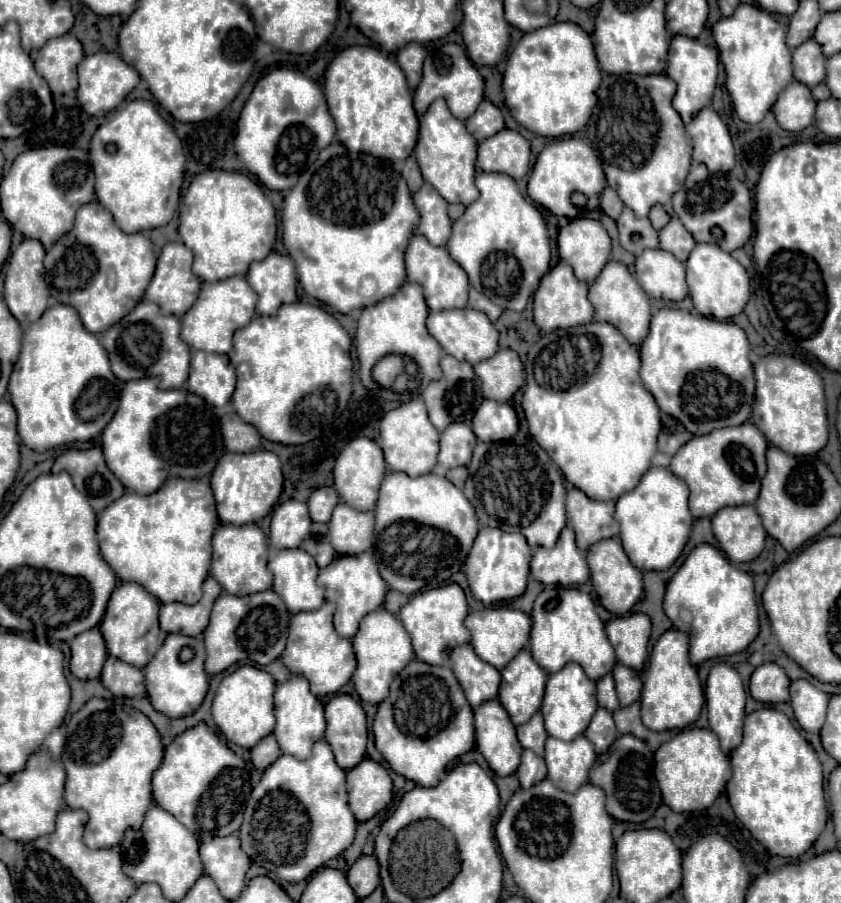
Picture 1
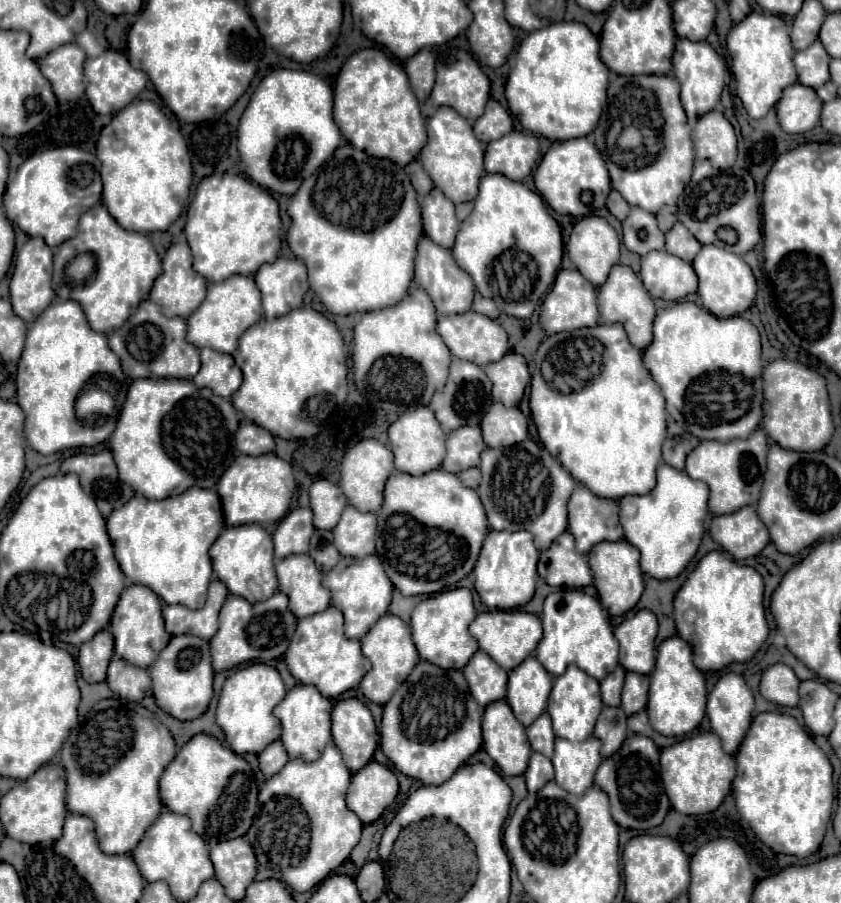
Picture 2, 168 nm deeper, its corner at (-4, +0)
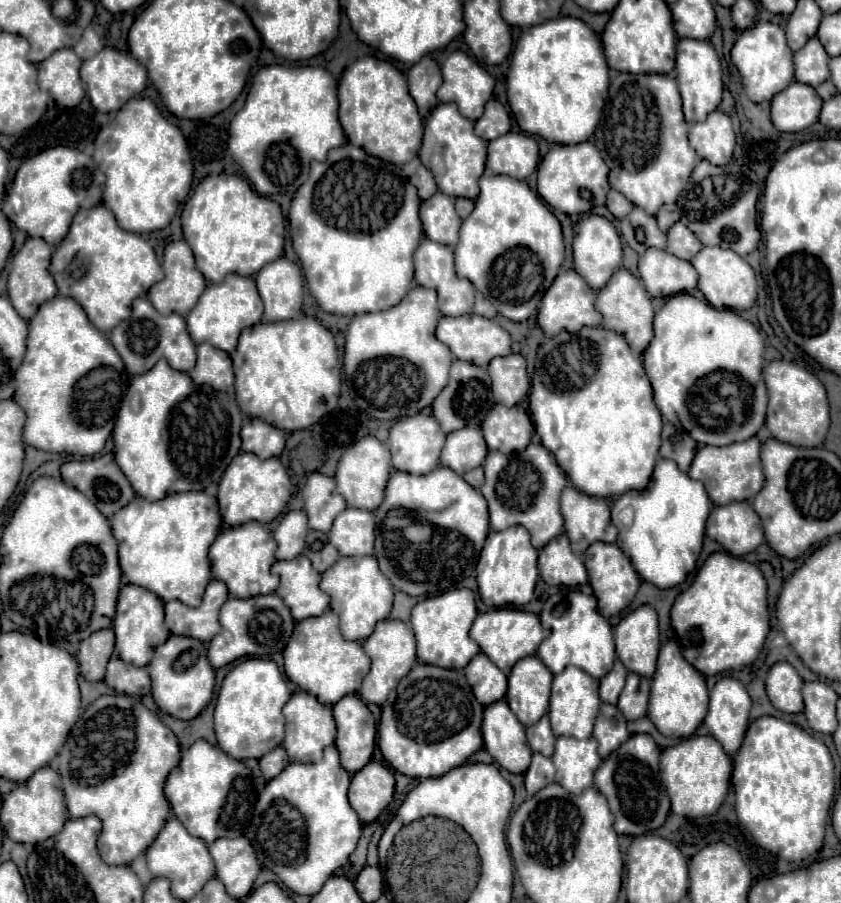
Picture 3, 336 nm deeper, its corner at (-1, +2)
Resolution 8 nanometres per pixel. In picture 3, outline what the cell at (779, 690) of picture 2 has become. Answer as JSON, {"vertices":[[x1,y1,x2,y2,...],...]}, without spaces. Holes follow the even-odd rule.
{"vertices":[[789,662,773,664,767,674,765,686,769,700,777,710,787,714,803,712,803,696,801,696,803,678]]}

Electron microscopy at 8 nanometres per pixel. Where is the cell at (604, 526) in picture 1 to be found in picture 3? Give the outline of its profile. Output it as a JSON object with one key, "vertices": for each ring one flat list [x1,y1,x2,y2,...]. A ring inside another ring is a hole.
{"vertices":[[567,486,561,494,561,514,565,518,565,534,571,540,575,554,583,554,595,540,607,542,607,530,611,526,611,502,605,498,593,498,579,492,573,486]]}

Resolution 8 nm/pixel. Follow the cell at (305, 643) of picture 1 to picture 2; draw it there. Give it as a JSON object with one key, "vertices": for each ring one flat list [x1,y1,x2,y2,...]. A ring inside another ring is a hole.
{"vertices":[[334,606,326,608,322,614,300,618,296,634,284,654,292,676,302,684,314,684,324,698,336,698,342,692,356,688,370,670,368,658,360,652,360,642,346,638,342,624,342,612]]}

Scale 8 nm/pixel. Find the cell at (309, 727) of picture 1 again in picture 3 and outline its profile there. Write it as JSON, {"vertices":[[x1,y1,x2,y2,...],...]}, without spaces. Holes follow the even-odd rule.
{"vertices":[[295,692,291,700,283,706,285,714,285,740,283,748,287,748,287,754,293,762,315,762,323,758,323,750,335,742,335,720,331,716,331,706,321,704,315,696,309,692]]}

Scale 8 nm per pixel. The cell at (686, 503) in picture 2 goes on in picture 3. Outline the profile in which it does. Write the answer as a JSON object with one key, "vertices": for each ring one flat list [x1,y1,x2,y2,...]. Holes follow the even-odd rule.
{"vertices":[[661,458,645,490,631,490,615,500,611,522,619,530,619,548,627,552,641,578,657,588,673,588,683,584,689,572,695,570,695,562,703,548,703,528,709,510,711,500,703,484,685,476,673,460]]}

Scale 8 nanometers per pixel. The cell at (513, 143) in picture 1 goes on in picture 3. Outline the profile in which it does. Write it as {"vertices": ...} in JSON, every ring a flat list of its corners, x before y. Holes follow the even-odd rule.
{"vertices":[[509,132,489,142,487,170,507,174,517,180,529,178,539,164,537,142,523,132]]}

